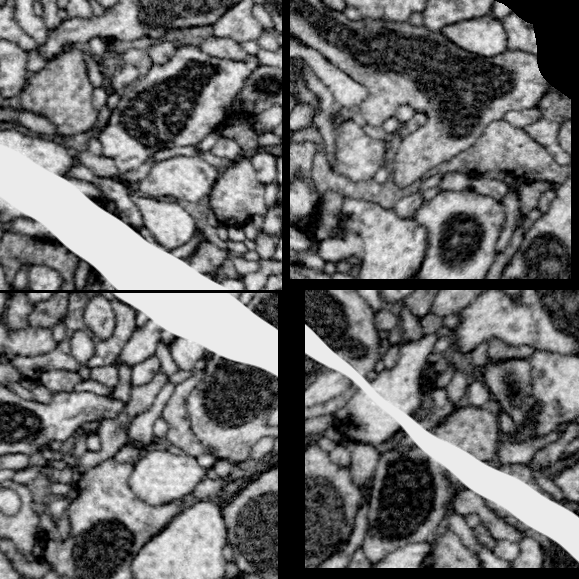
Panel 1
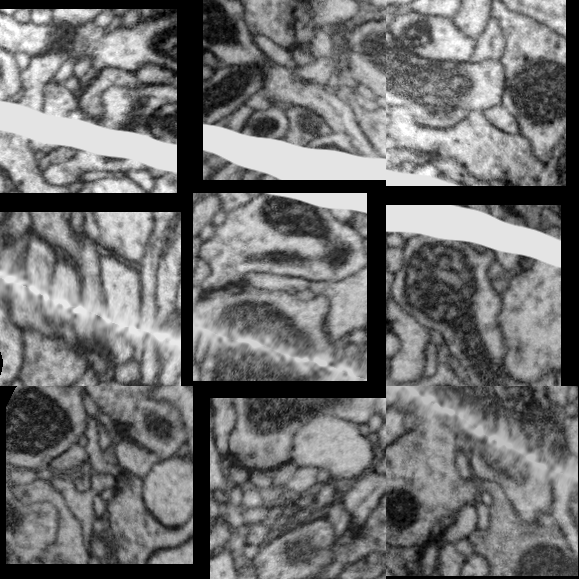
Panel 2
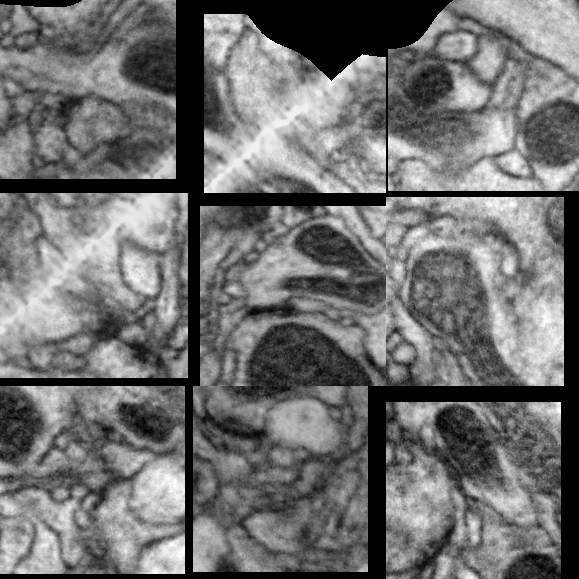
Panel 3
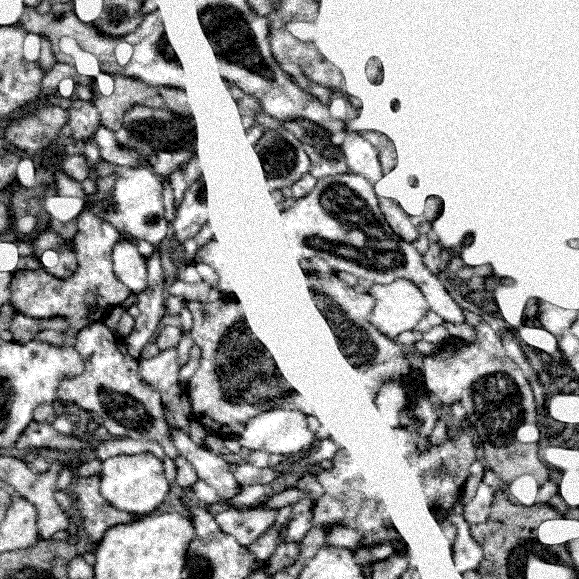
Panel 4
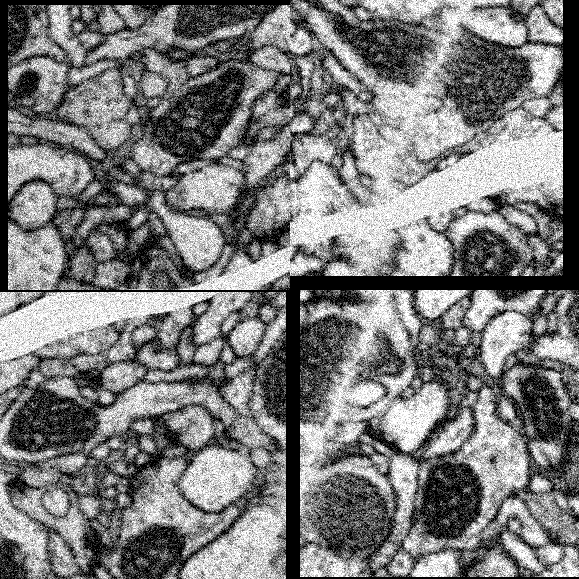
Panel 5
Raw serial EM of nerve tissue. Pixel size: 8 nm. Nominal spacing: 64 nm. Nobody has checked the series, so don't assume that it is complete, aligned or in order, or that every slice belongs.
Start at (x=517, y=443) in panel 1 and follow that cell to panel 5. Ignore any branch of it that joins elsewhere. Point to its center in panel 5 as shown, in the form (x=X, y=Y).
(x=539, y=482)

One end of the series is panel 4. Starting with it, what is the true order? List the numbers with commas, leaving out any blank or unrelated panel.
4, 3, 2, 5, 1

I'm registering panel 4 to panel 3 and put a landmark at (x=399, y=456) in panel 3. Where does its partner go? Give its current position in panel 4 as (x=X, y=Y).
(x=423, y=419)

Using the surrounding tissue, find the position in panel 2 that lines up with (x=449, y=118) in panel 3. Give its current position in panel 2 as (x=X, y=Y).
(x=432, y=70)

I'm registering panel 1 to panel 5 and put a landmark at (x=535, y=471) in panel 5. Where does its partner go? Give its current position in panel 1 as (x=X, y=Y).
(x=506, y=448)

